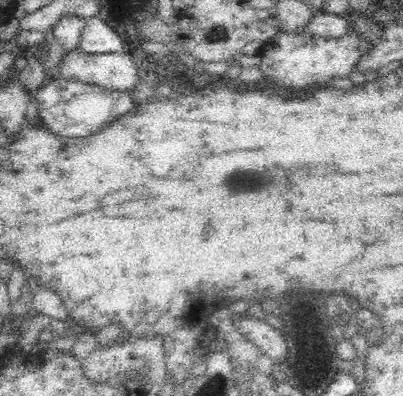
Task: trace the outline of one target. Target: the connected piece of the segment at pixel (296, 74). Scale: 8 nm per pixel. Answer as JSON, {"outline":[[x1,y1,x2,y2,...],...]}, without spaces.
{"outline":[[354,23,349,26,346,34,340,38,321,38,310,34,278,32,274,37,264,42,259,67,262,69,262,78,272,82,278,88,286,88,292,92,306,92,312,86,326,86,332,78,348,77,358,60,375,46,364,35,354,29]]}

